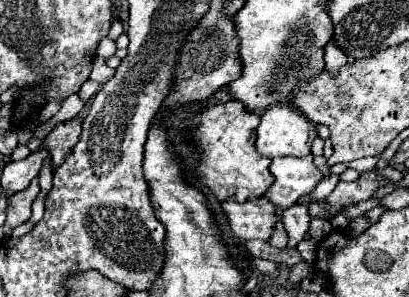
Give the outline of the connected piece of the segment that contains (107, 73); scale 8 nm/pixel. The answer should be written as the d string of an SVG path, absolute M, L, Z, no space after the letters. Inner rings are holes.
M94 58L94 68L92 68L92 74L90 74L90 80L98 82L98 84L104 84L104 82L108 82L112 76L114 76L114 70L106 64L106 60Z

